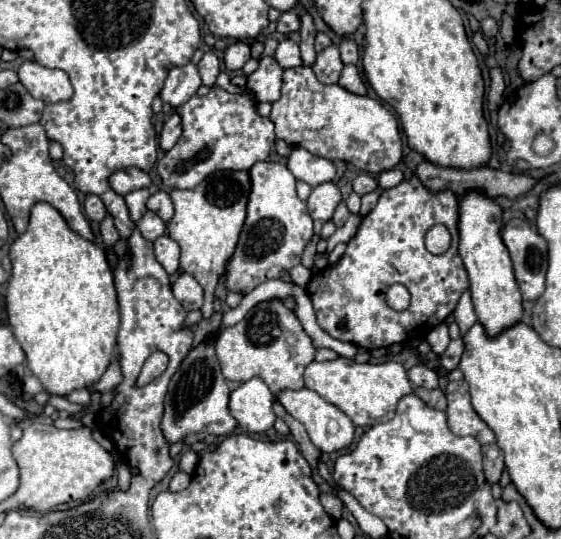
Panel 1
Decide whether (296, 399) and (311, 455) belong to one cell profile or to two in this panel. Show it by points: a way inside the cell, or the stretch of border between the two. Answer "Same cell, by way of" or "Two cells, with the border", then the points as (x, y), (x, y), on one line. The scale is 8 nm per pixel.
Two cells, with the border (274, 401), (280, 402), (281, 406), (287, 411), (287, 414), (290, 414), (295, 420), (303, 424), (311, 442), (322, 453)

